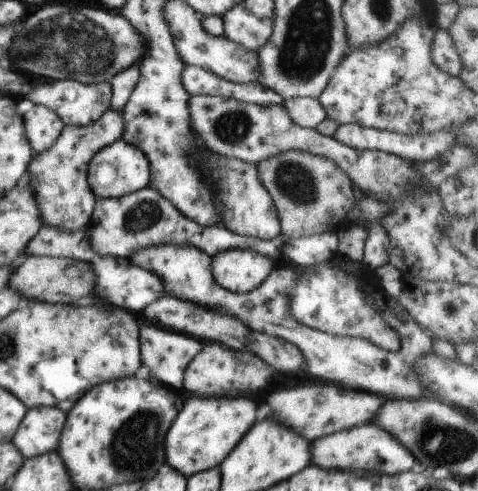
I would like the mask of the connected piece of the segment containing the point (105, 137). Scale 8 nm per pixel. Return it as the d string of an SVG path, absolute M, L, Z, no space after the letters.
M106 110L98 122L90 126L65 126L56 143L45 153L34 155L28 166L30 186L42 216L43 226L58 228L62 232L78 232L87 227L96 200L88 186L88 170L92 158L106 146L122 139L124 118L121 112Z

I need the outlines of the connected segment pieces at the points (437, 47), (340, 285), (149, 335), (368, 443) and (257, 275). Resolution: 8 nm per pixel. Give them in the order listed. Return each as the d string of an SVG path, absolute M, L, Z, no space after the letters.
M439 29L431 45L432 62L437 69L454 77L459 77L462 69L462 60L456 51L450 34L445 29Z
M339 256L320 264L300 267L298 284L290 296L290 316L313 330L336 336L363 339L382 350L401 351L399 334L386 324L372 298L364 294L359 276L349 273L350 267Z
M144 322L142 324L142 340L140 342L142 342L142 346L140 346L142 366L146 364L150 368L150 374L152 374L154 380L166 384L166 388L176 388L174 390L175 393L182 393L184 390L184 372L190 365L190 362L202 350L200 341L194 340L190 335L186 336L186 334Z
M366 423L358 427L350 428L350 430L342 430L336 434L330 434L326 438L320 438L314 442L312 446L312 462L322 466L322 468L342 468L342 470L376 470L376 472L384 472L384 474L398 474L398 472L406 472L418 469L418 462L414 458L414 454L410 454L403 446L403 442L398 442L398 438L394 438L387 430L382 430L376 424Z
M224 250L212 260L214 281L225 290L244 294L261 286L276 269L270 258L252 250Z

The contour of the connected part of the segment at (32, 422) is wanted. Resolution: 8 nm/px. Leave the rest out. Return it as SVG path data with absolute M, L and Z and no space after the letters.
M54 407L28 409L11 443L23 459L57 451L66 416Z

